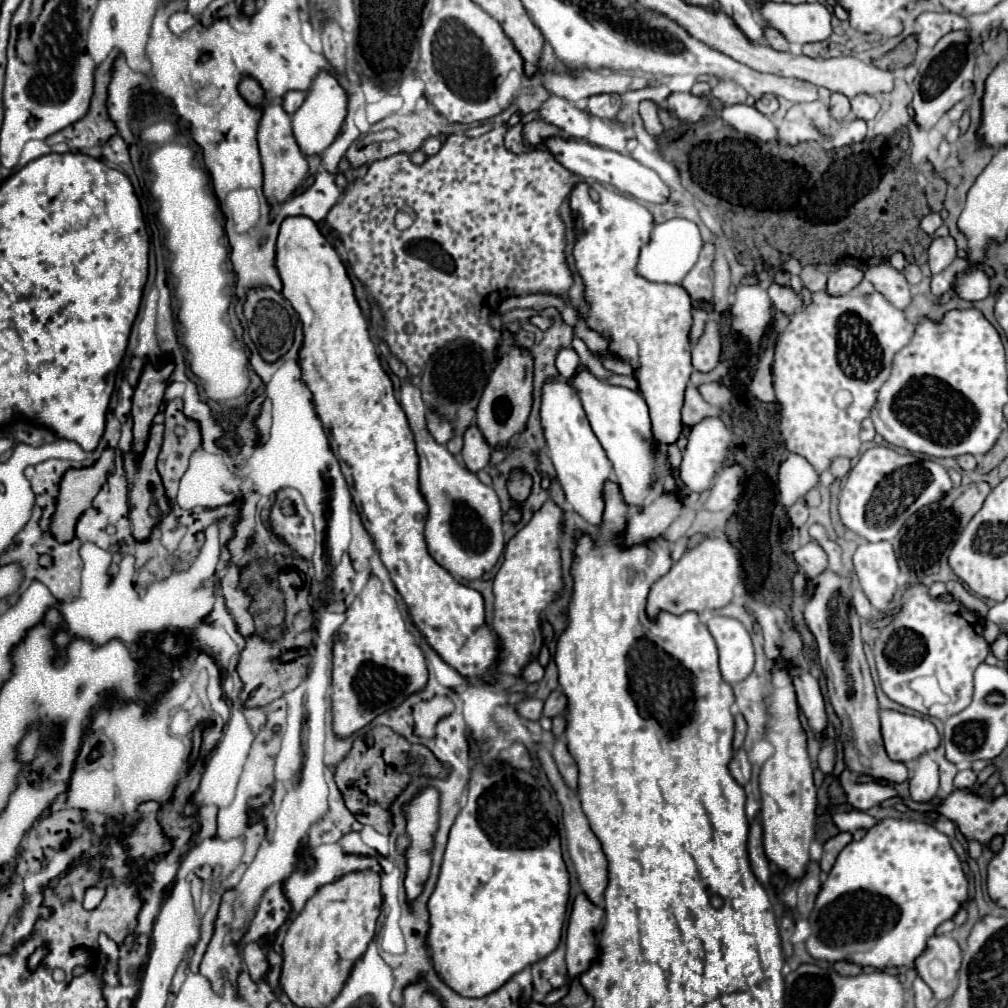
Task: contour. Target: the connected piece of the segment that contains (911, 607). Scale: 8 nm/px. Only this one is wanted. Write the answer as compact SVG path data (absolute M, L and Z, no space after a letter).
M926 586L904 592L902 612L888 624L874 644L874 658L884 694L924 716L948 720L972 700L972 674L990 654L984 636L984 620L948 598L930 598Z

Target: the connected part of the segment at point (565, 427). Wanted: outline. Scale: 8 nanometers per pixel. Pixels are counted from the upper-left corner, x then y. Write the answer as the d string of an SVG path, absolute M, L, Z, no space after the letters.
M548 380L544 384L540 418L548 442L550 460L556 468L558 482L562 484L562 490L566 494L566 502L590 526L598 528L602 524L602 514L604 514L604 484L608 480L616 482L616 475L602 444L590 430L576 388L566 382Z

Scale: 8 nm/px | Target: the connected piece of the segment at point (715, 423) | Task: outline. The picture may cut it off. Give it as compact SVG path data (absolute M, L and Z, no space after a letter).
M704 418L700 424L692 426L690 434L688 434L688 446L684 450L684 458L680 464L680 480L682 484L692 490L692 492L706 492L716 476L716 472L722 468L728 448L732 442L732 434L726 430L726 426L722 424L720 418Z

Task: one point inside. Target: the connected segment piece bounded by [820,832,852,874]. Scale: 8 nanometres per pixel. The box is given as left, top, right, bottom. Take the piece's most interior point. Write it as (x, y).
(832, 848)

